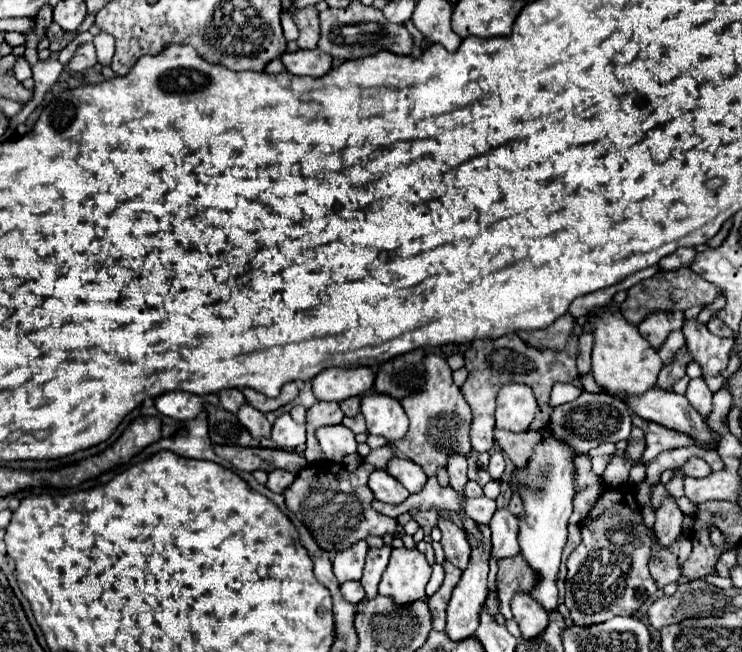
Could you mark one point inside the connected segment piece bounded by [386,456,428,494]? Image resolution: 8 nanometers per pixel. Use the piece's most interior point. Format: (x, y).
(409, 473)

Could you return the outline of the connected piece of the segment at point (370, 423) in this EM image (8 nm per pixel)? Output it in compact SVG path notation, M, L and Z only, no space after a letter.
M368 392L362 396L362 410L370 434L388 438L390 444L404 438L408 432L408 416L398 400L392 396L380 396L380 392Z

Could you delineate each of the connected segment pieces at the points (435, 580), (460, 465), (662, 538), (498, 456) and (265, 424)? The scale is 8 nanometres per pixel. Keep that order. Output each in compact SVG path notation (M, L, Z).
M434 564L432 568L434 568L432 570L432 578L430 578L428 586L426 586L426 594L428 596L432 596L432 590L438 590L442 586L442 582L444 582L444 568L442 568L442 564Z
M452 452L452 456L448 456L448 474L450 474L450 486L460 494L464 484L468 482L466 478L466 456L460 456L460 452Z
M664 498L660 508L656 510L656 524L654 532L658 536L658 542L664 546L670 546L682 532L682 510L678 508L674 498Z
M492 452L488 472L490 472L492 478L500 478L502 476L502 472L504 472L504 456L502 456L502 452Z
M244 404L242 408L240 408L240 412L236 414L238 416L238 420L248 428L248 432L252 434L252 436L270 436L270 430L272 430L272 424L266 420L266 416L262 414L262 412L258 412L256 408L252 408L250 404Z

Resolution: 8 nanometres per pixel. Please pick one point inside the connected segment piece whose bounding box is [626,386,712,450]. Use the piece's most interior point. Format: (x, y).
(663, 407)

